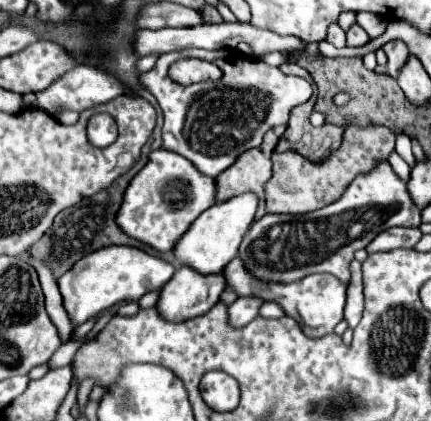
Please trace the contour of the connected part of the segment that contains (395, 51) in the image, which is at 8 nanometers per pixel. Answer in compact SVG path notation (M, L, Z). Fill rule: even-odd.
M394 39L394 41L388 41L384 47L382 47L384 51L386 51L386 55L388 55L388 63L386 63L386 73L388 75L392 75L392 77L396 77L396 73L398 73L398 67L402 67L404 63L406 63L406 59L408 59L408 47L406 47L406 43L402 43L402 39L398 41L398 39Z

